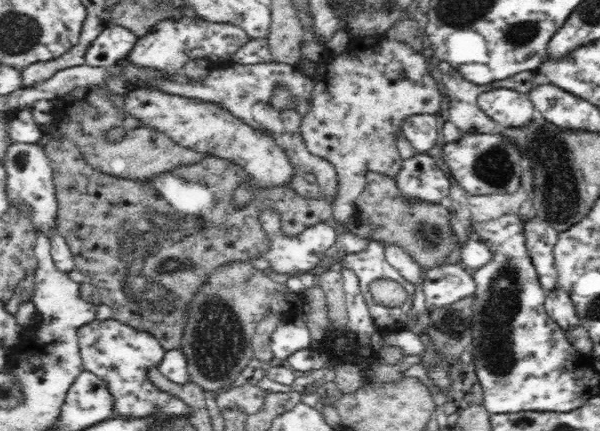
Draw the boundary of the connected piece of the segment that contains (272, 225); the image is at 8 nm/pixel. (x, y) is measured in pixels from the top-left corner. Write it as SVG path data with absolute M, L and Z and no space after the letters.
M274 209L263 210L259 216L261 227L268 233L270 239L269 250L263 254L263 259L271 263L270 273L285 278L295 271L317 272L320 265L321 255L335 243L337 232L327 224L327 222L315 223L311 227L305 228L299 235L288 236L281 233L281 217Z

